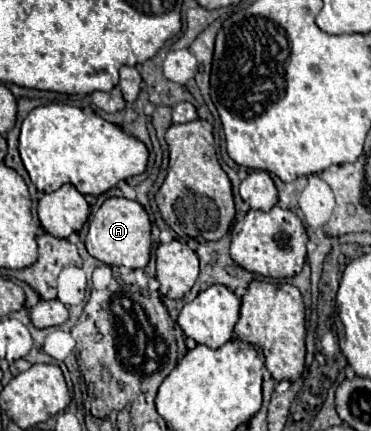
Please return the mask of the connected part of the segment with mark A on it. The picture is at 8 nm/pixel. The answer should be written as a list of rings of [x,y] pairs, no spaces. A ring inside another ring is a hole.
[[[108,198],[90,215],[88,224],[86,248],[96,260],[108,266],[126,268],[144,268],[148,264],[152,250],[152,223],[142,204],[128,198]]]

